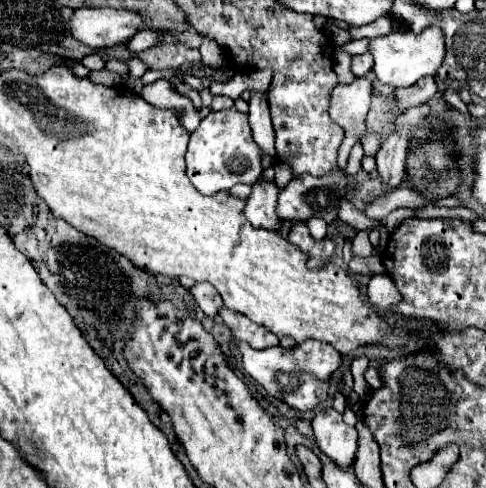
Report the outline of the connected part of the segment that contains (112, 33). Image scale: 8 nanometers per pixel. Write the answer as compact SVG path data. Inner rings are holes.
M76 9L70 21L70 31L76 41L98 49L122 45L138 31L140 23L140 15L126 9Z

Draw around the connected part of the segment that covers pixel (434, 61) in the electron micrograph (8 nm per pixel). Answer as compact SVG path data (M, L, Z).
M428 27L420 35L408 31L394 31L390 35L372 39L370 53L374 55L374 73L380 83L386 83L394 89L410 87L424 75L436 75L436 69L444 59L444 37L438 27Z

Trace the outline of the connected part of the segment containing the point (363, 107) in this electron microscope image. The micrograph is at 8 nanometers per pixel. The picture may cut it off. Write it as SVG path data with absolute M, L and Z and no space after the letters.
M354 77L354 81L348 85L338 83L330 91L330 117L346 133L338 151L340 169L346 169L350 149L366 133L364 119L370 109L370 95L372 95L372 83L366 77Z

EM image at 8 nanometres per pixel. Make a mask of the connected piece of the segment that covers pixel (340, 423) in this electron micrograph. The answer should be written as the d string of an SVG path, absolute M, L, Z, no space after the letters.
M332 407L320 411L316 413L312 427L320 451L332 461L336 461L342 469L350 469L356 453L358 433L354 427L344 423L342 413L338 413Z

